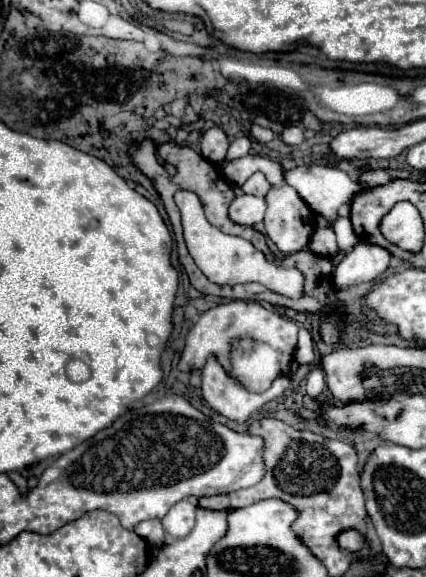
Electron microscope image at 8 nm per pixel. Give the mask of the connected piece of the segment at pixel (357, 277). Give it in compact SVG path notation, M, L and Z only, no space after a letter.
M357 243L351 253L343 257L343 261L333 271L335 289L353 287L357 283L375 281L389 267L391 255L387 249L371 243Z

